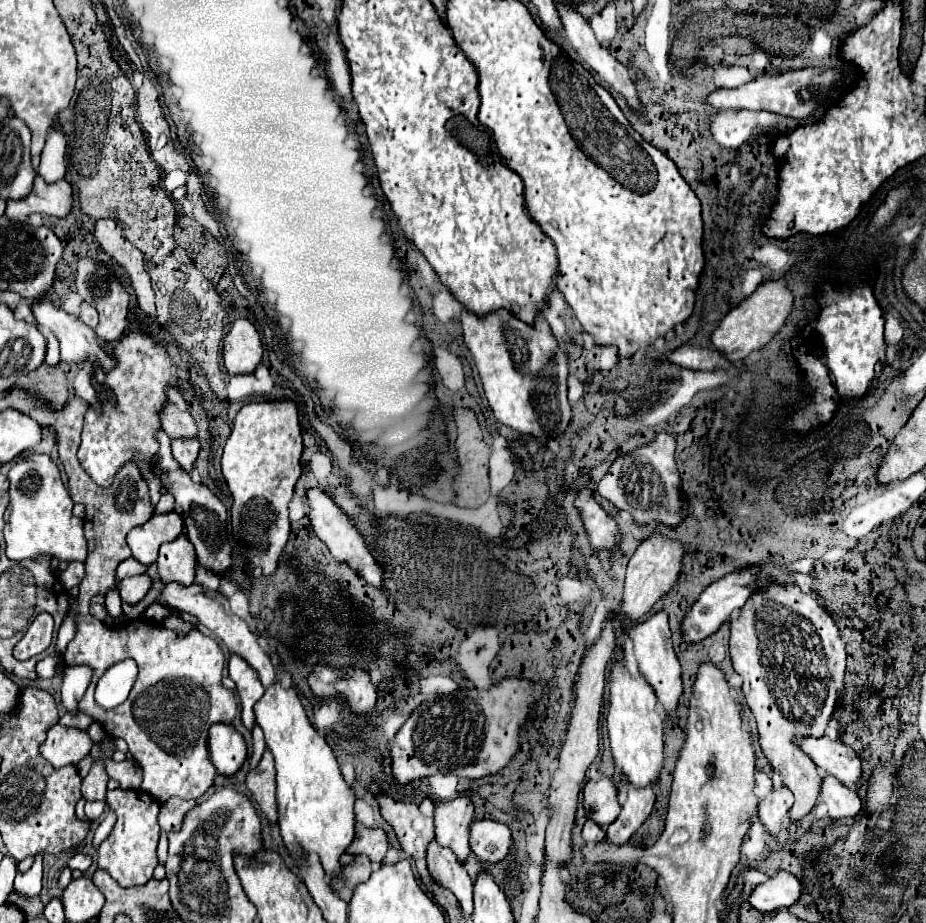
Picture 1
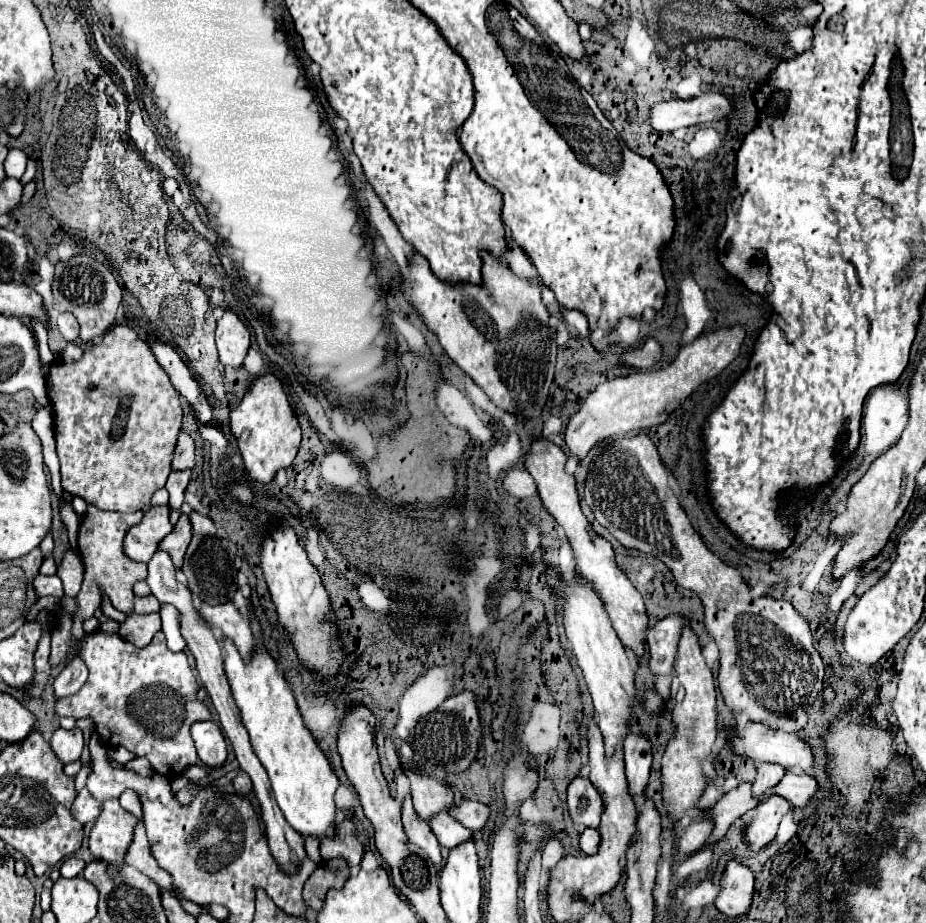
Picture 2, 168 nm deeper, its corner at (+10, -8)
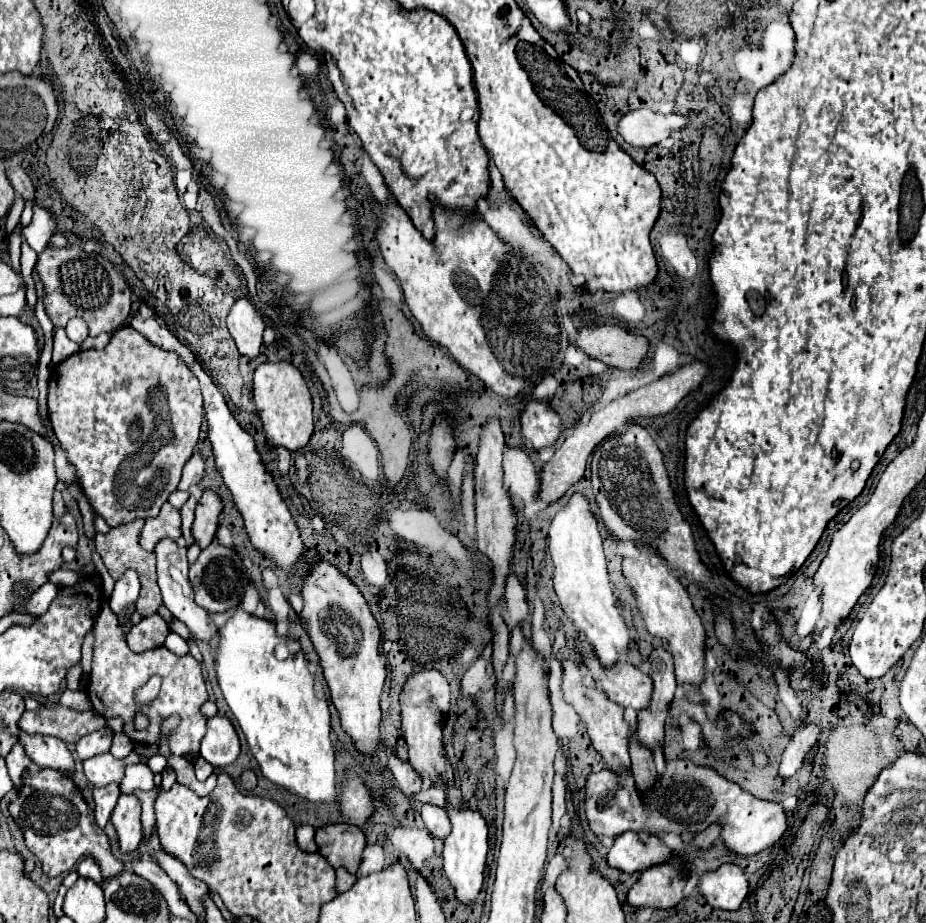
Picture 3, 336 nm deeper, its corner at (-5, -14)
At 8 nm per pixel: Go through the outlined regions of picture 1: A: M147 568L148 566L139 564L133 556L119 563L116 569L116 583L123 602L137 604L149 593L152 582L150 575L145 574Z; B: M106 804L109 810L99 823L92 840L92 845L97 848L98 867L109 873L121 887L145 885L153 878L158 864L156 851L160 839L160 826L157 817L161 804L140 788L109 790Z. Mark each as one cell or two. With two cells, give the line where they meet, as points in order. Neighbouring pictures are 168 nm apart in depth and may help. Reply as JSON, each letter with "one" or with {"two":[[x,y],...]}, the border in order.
{"A":{"two":[[144,574],[139,573],[125,576],[117,583]]},"B":{"two":[[109,808],[114,812],[116,818],[110,833],[97,848]]}}

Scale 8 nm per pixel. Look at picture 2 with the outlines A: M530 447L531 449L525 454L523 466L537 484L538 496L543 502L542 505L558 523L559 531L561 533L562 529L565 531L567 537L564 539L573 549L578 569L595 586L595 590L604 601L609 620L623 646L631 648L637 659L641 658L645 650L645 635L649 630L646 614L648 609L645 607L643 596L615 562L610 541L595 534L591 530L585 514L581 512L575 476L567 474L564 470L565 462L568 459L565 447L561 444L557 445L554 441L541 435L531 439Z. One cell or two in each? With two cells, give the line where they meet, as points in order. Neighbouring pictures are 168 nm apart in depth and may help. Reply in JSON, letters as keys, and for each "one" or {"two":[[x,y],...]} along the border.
{"A":"one"}

